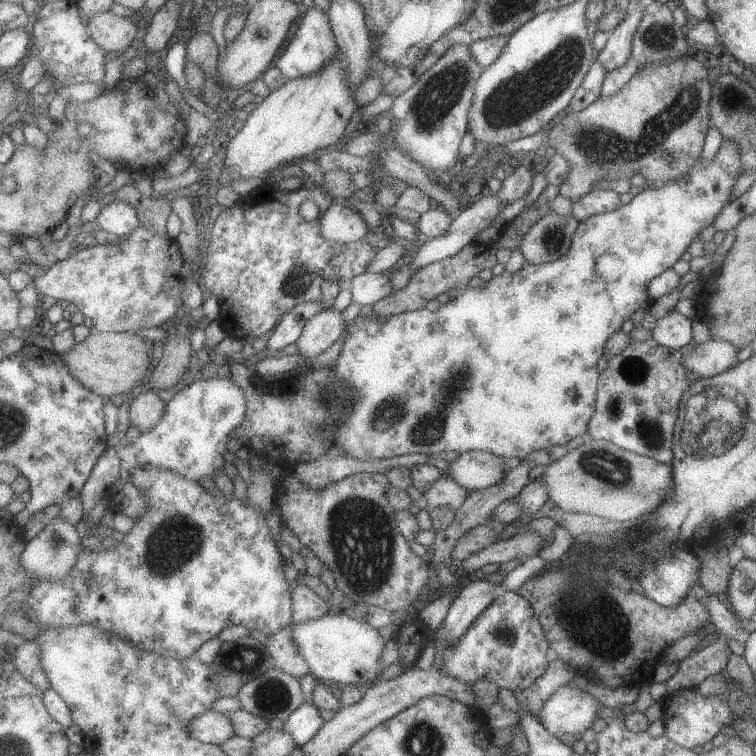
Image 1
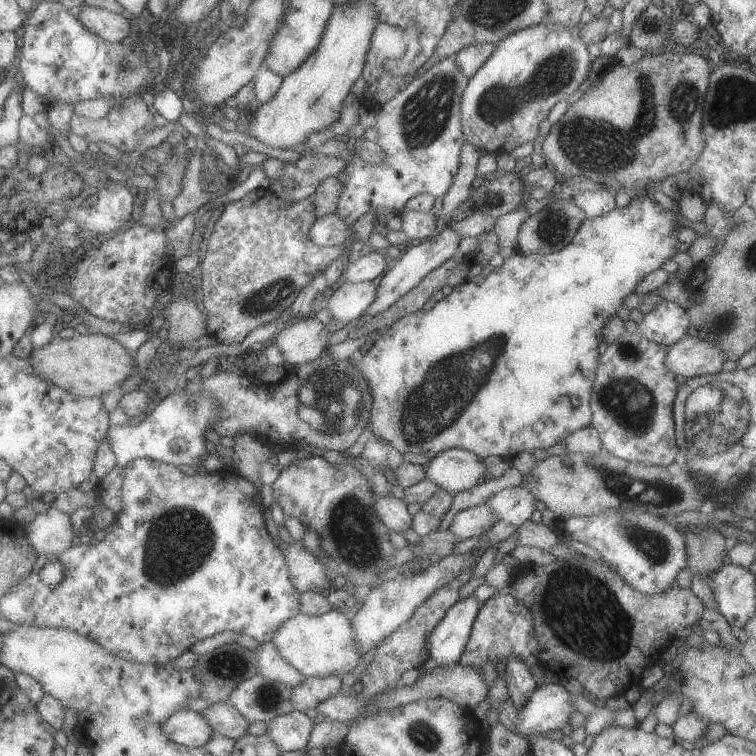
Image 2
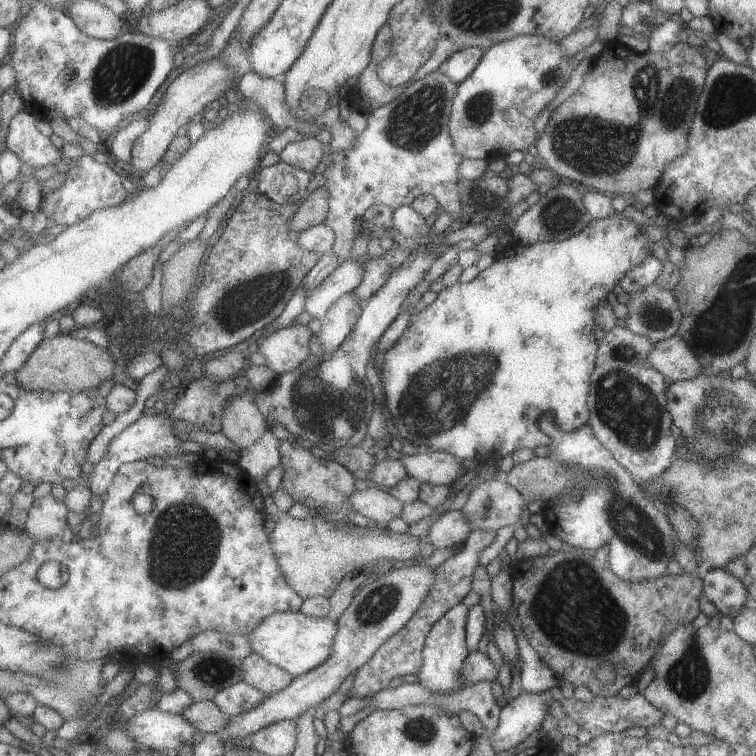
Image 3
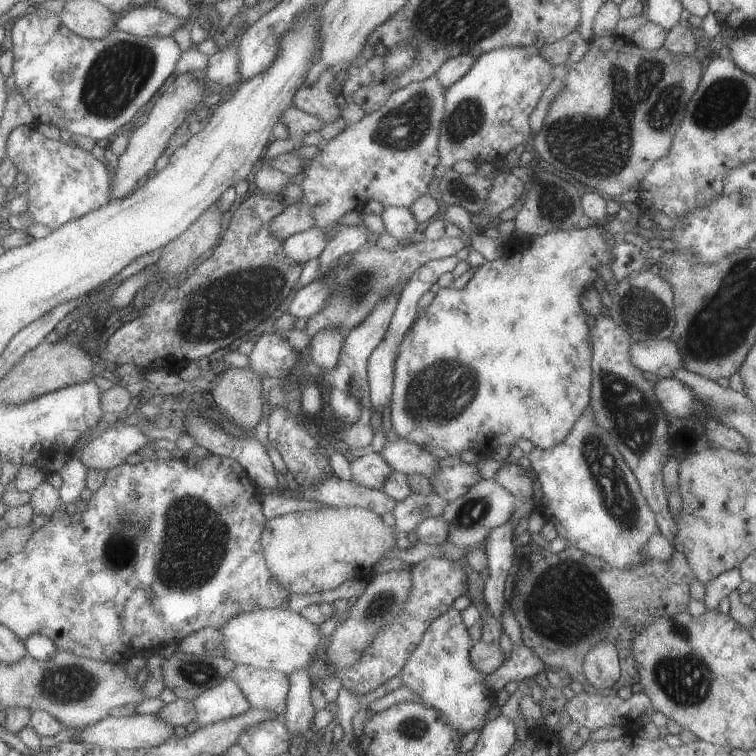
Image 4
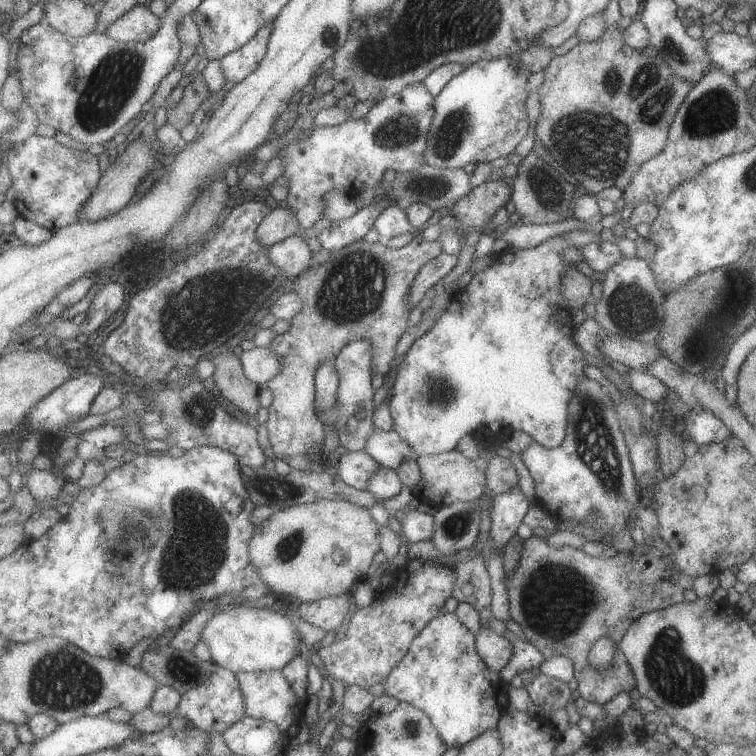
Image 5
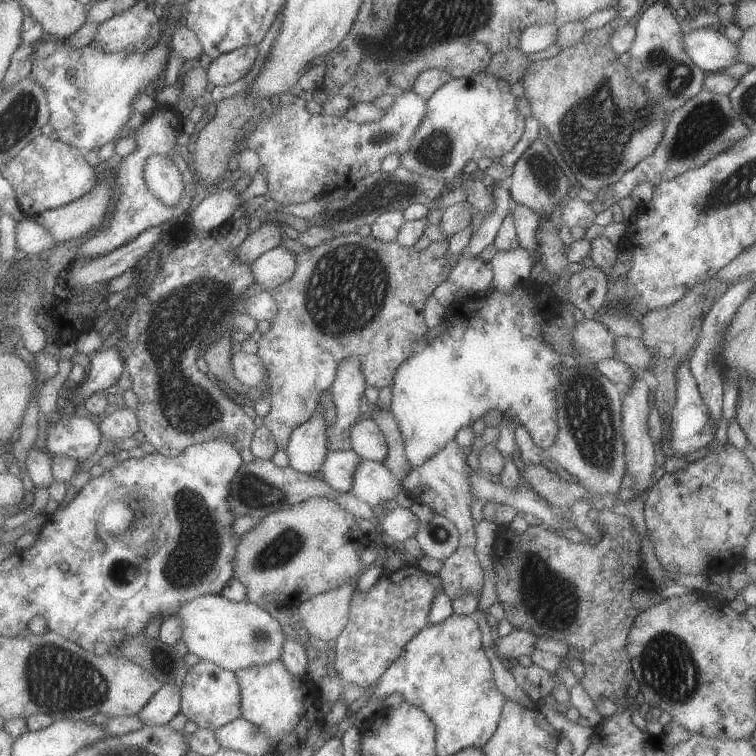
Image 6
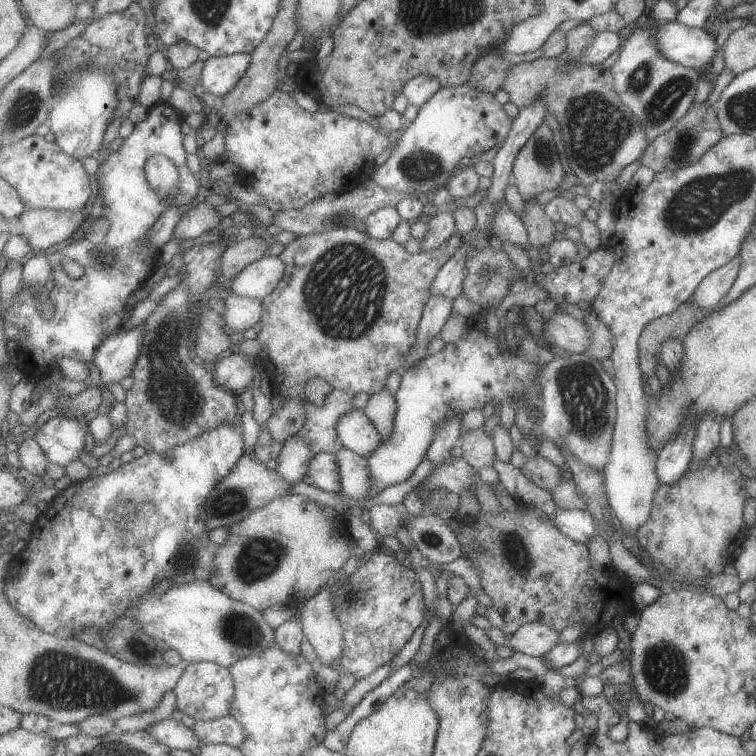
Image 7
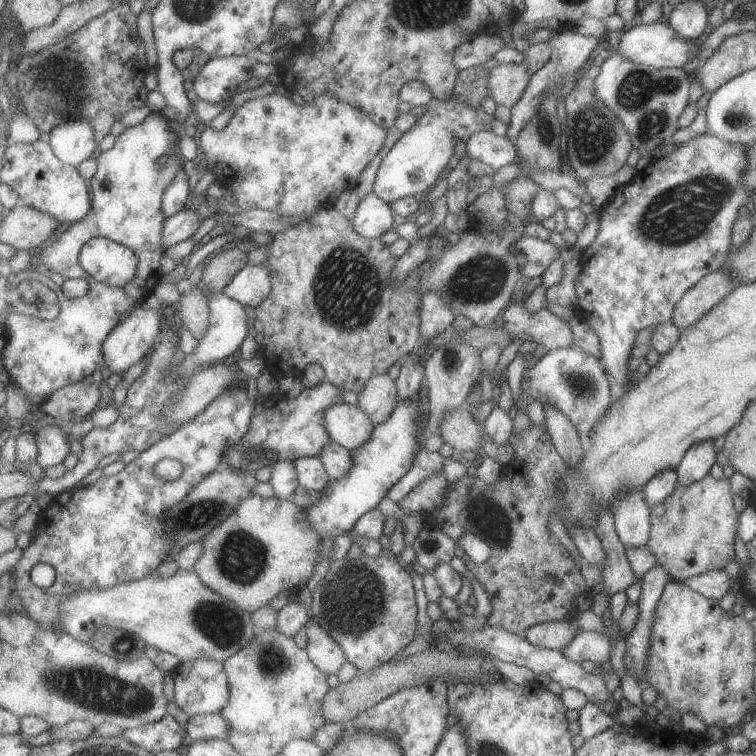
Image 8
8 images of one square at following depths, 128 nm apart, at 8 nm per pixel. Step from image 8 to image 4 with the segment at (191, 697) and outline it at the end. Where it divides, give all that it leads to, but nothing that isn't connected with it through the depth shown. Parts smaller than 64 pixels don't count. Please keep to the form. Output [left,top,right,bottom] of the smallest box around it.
[193,677,252,727]

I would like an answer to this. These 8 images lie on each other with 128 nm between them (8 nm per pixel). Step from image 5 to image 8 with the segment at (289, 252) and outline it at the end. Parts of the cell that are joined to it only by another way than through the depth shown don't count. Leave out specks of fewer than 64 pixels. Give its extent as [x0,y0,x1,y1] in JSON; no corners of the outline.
[223,263,274,309]

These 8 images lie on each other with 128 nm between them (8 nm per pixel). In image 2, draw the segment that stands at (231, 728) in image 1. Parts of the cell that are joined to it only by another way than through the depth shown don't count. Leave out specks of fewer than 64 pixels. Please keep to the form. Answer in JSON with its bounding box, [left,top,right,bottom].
[164,709,215,747]

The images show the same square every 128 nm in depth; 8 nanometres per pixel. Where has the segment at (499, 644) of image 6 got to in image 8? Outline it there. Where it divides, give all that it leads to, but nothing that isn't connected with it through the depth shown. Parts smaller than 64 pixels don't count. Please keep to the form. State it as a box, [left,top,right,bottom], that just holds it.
[524,621,574,651]

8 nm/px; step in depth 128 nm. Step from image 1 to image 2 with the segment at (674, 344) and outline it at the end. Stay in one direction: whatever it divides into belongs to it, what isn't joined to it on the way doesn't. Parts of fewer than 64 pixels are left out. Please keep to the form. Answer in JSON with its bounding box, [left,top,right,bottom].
[637,300,688,347]

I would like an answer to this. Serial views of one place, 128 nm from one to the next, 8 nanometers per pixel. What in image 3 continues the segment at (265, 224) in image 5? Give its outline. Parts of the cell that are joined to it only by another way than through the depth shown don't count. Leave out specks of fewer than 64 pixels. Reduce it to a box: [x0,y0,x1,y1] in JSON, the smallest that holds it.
[291,184,330,232]

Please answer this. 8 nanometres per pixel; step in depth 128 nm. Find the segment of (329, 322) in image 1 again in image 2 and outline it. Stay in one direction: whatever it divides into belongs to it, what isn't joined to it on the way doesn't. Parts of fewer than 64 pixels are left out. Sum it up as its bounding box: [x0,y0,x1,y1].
[274,317,331,369]

